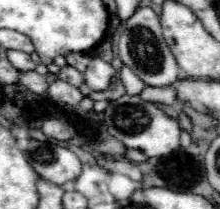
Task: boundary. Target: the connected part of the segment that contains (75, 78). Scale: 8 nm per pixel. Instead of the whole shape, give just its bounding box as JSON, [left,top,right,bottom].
[57,65,83,87]

